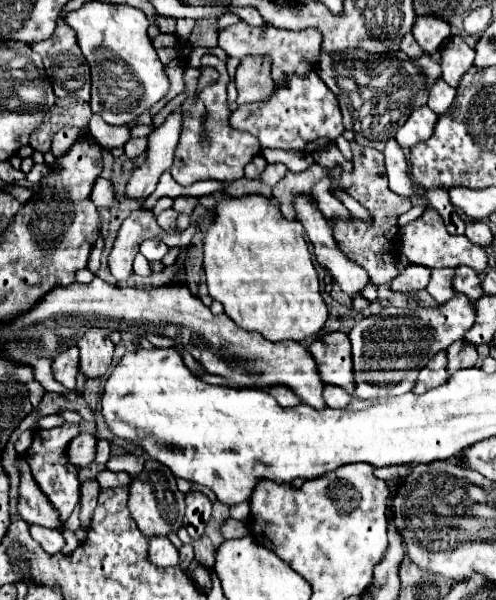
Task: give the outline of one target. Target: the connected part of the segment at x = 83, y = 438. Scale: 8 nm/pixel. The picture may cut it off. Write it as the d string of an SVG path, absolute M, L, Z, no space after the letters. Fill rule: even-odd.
M80 432L76 438L72 438L66 450L66 458L72 462L72 466L78 468L92 464L94 454L96 454L96 438L94 434L86 434L86 432Z

